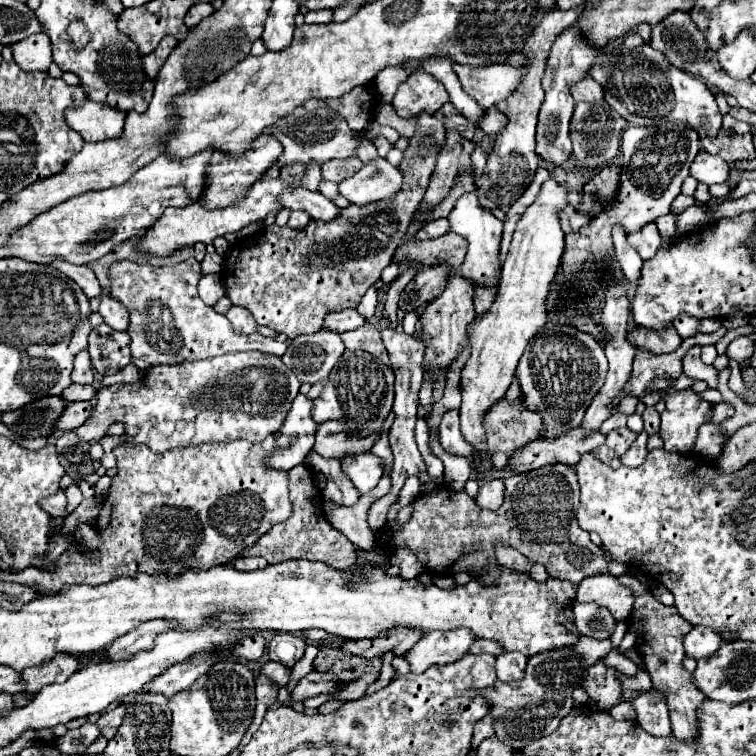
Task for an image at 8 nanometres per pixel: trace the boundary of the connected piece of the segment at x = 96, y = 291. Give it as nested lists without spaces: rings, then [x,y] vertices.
[[[53,258],[49,262],[49,266],[53,266],[55,270],[63,272],[67,278],[75,280],[77,286],[85,292],[87,298],[93,298],[93,296],[99,296],[101,294],[101,286],[97,282],[97,276],[95,272],[89,268],[89,266],[77,266],[77,264],[69,264],[65,262],[63,258]]]

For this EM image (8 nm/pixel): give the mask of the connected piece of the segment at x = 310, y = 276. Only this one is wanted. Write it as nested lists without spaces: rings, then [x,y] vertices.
[[[405,150],[403,162],[399,166],[405,178],[403,192],[399,192],[395,200],[389,200],[387,204],[367,204],[363,208],[353,204],[343,210],[343,216],[339,216],[339,220],[333,220],[331,224],[315,224],[311,220],[305,230],[293,230],[289,226],[279,228],[275,224],[263,230],[261,238],[233,246],[223,266],[223,274],[227,274],[223,282],[233,306],[247,308],[257,324],[269,326],[275,332],[285,334],[287,338],[315,334],[323,330],[323,320],[329,312],[355,308],[367,288],[379,280],[383,268],[391,264],[391,252],[395,252],[395,248],[403,240],[413,212],[423,200],[431,172],[435,168],[435,160],[415,160],[415,156],[407,156],[407,152],[411,150]]]

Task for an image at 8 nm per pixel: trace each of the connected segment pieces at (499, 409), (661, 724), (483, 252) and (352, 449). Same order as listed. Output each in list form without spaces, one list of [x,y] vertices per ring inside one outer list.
[[[519,396],[513,404],[505,398],[497,400],[485,412],[483,428],[487,432],[487,456],[503,452],[511,458],[515,450],[537,440],[543,434],[545,424],[541,414],[537,410],[529,410],[523,404],[523,396]]]
[[[651,688],[645,692],[639,692],[635,698],[629,700],[639,726],[643,726],[649,734],[655,736],[667,736],[671,732],[671,722],[669,722],[669,708],[665,702],[665,696]]]
[[[465,192],[453,206],[451,210],[451,232],[461,234],[469,242],[469,250],[465,256],[465,262],[461,264],[463,276],[471,276],[475,284],[489,286],[493,284],[495,272],[497,272],[497,254],[499,254],[499,242],[501,242],[501,232],[503,224],[499,218],[491,214],[491,210],[479,206],[479,198],[475,192]]]
[[[327,422],[317,428],[313,450],[323,458],[343,460],[345,456],[369,452],[375,440],[377,440],[377,434],[369,438],[351,438],[343,432],[343,426],[339,422]]]

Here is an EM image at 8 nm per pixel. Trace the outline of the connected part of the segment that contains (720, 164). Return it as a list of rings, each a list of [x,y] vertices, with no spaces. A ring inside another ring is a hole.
[[[699,152],[695,162],[691,164],[691,176],[703,184],[717,184],[725,182],[729,176],[729,164],[717,156],[707,152]]]

